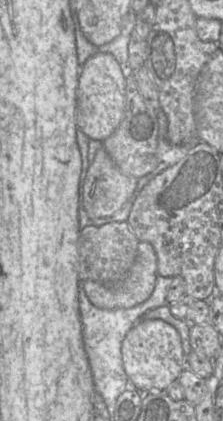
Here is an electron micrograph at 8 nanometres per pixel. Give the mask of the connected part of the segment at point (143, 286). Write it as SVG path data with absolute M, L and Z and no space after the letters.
M140 241L136 259L124 279L118 285L87 280L81 287L89 301L100 309L131 308L152 294L157 272L157 256L151 244Z

